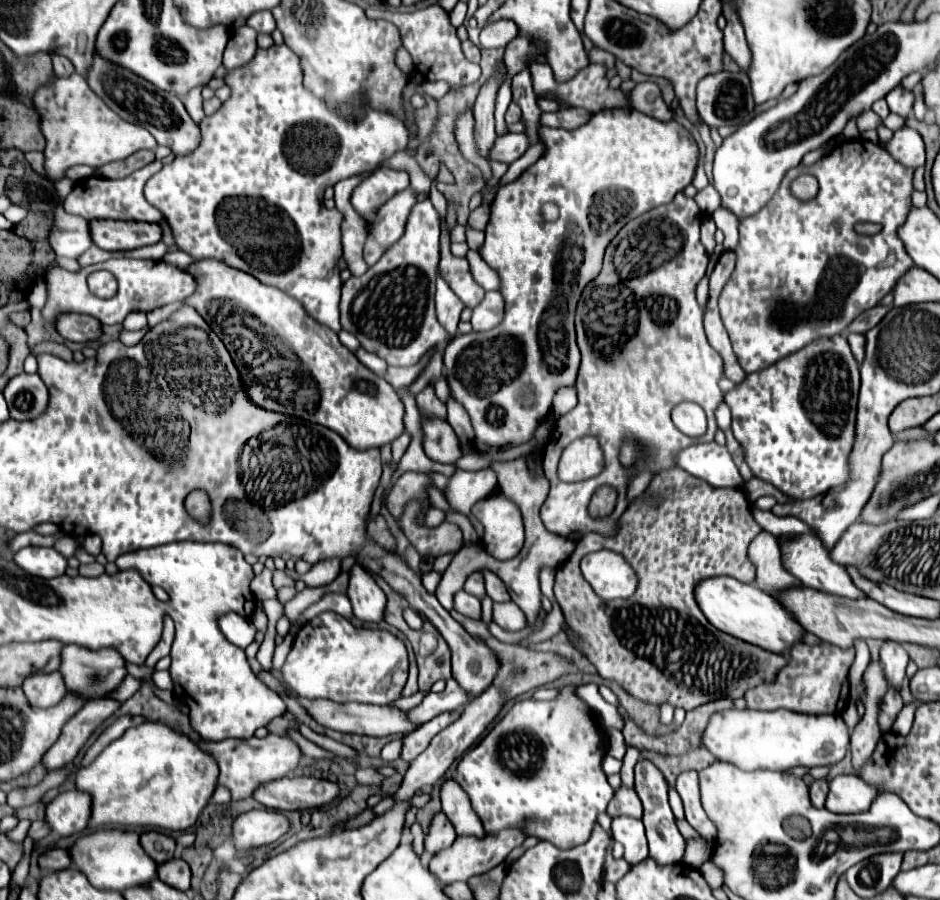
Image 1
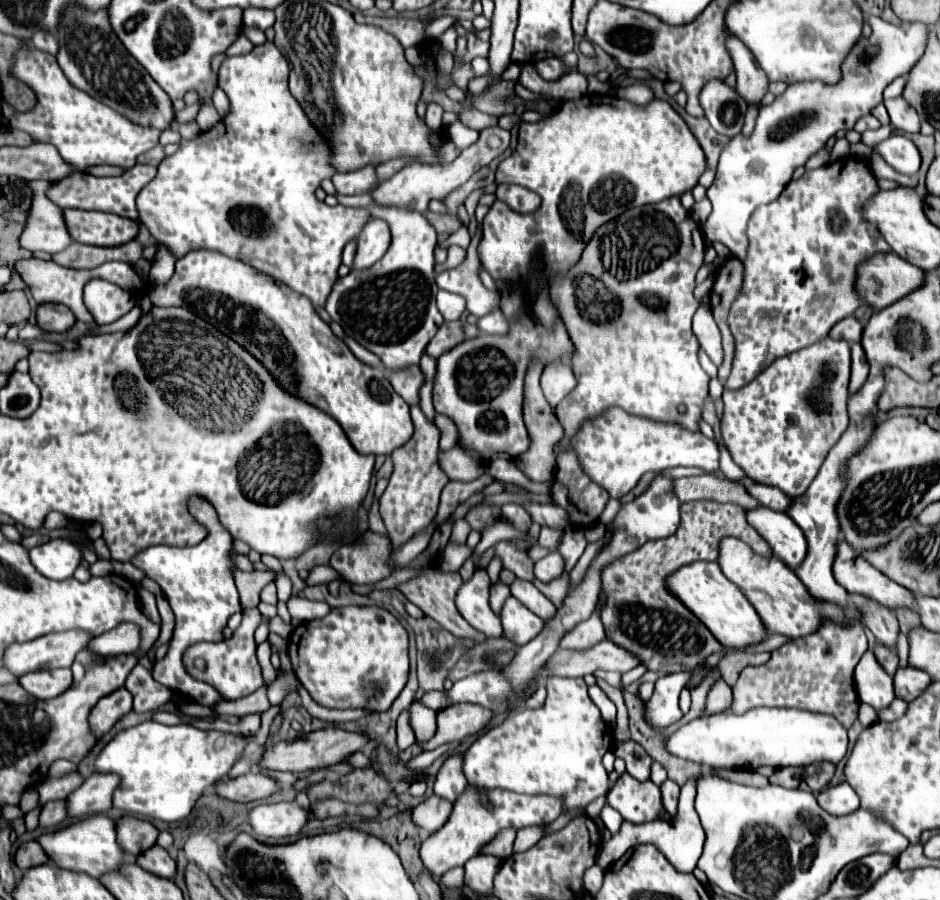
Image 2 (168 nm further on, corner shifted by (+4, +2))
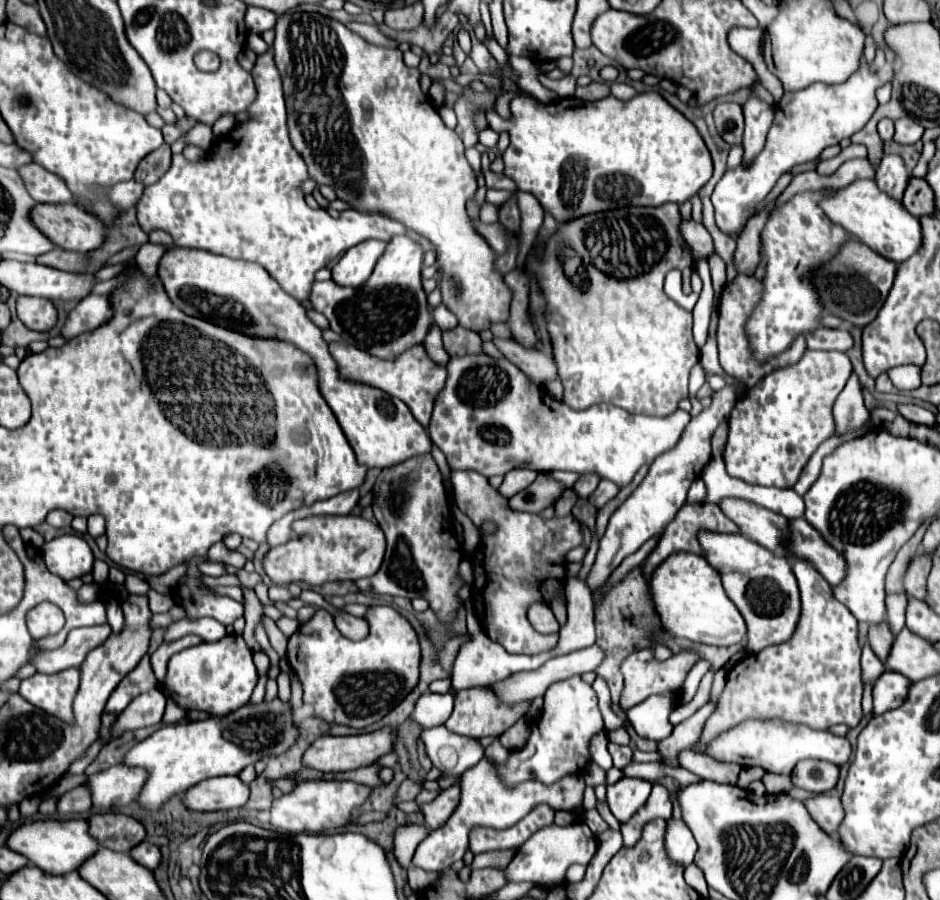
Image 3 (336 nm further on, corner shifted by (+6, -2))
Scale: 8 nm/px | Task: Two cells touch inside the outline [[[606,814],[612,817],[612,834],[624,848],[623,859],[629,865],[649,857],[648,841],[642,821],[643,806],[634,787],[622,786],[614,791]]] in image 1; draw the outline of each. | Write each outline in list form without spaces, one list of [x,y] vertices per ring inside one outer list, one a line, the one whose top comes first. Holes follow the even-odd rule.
[[[622,786],[614,791],[614,796],[607,805],[606,814],[612,818],[626,815],[636,819],[642,819],[643,806],[634,787]]]
[[[626,815],[612,818],[613,838],[624,848],[623,859],[629,865],[638,864],[642,859],[649,857],[648,841],[642,819]]]

